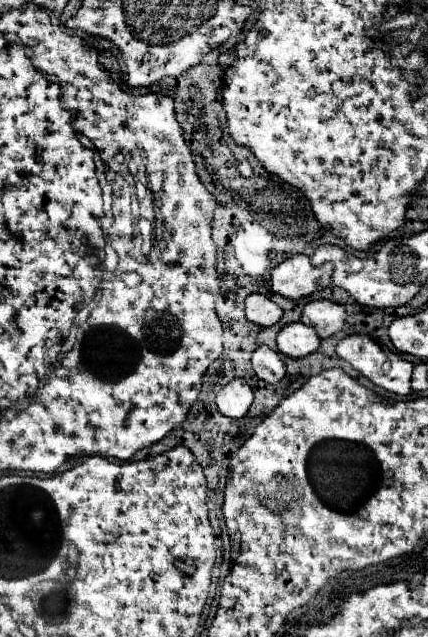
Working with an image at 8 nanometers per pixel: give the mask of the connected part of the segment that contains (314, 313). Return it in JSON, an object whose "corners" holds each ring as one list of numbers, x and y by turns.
{"corners":[[321,299,321,301,309,301,303,309,303,317,301,321,305,325,313,325,317,329,317,335,321,339,327,339,335,333,339,333,345,325,345,307,335,303,335,301,327,301,327,299]]}

